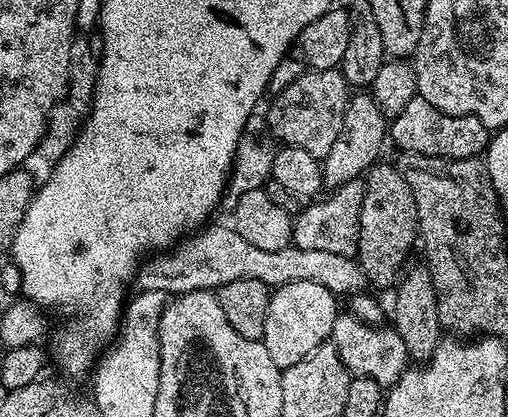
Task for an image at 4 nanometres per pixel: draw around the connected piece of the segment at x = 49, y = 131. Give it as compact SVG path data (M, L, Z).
M83 35L74 36L71 45L71 56L68 60L68 83L64 99L57 101L55 107L51 107L48 112L48 123L45 133L41 137L35 150L24 160L23 169L31 175L34 184L41 186L50 178L52 169L68 151L77 134L77 123L82 122L88 116L92 100L94 87L97 85L97 71L100 65L99 59L91 54L87 37Z

